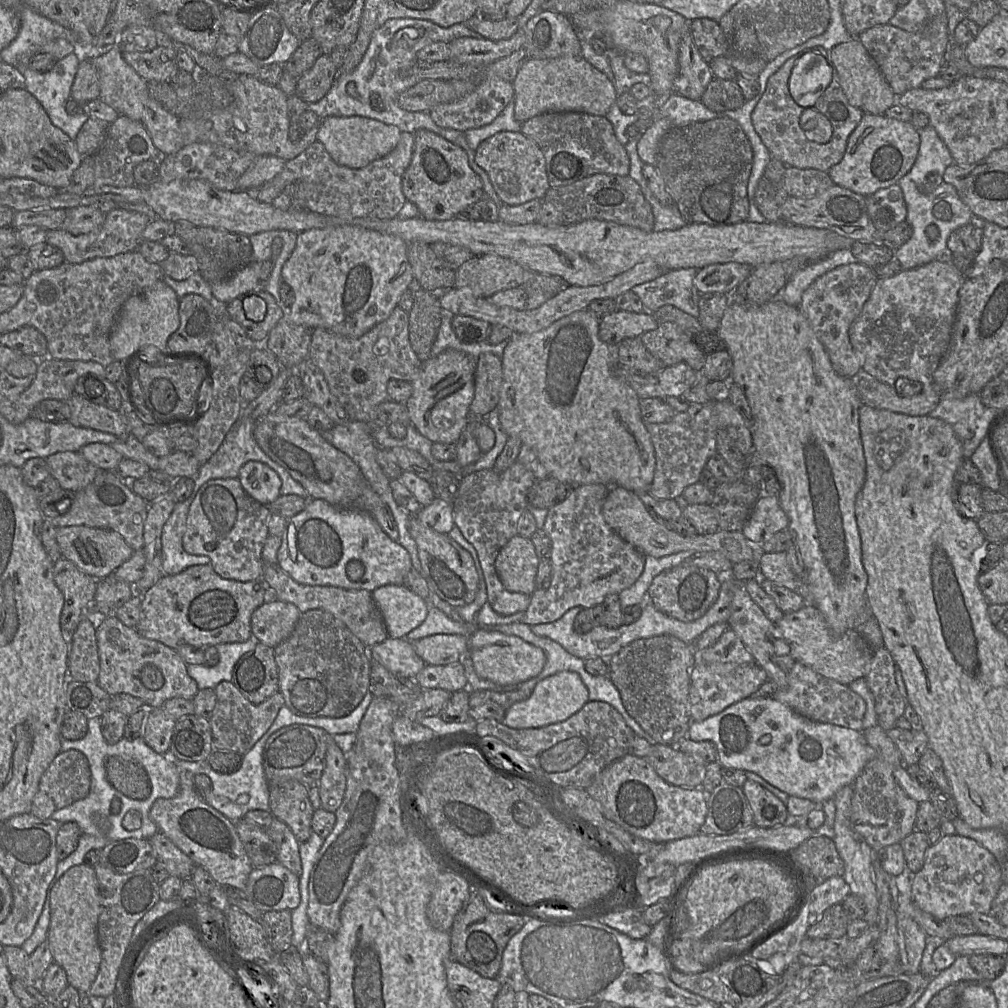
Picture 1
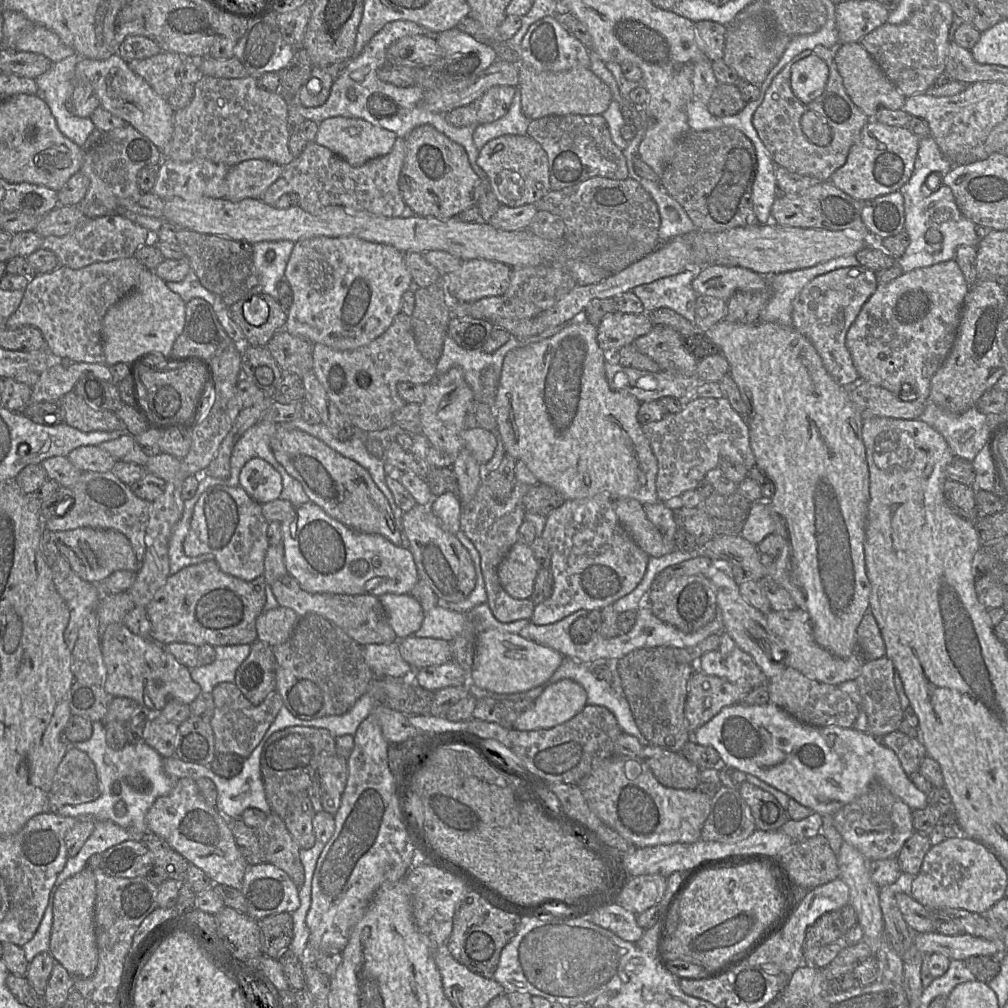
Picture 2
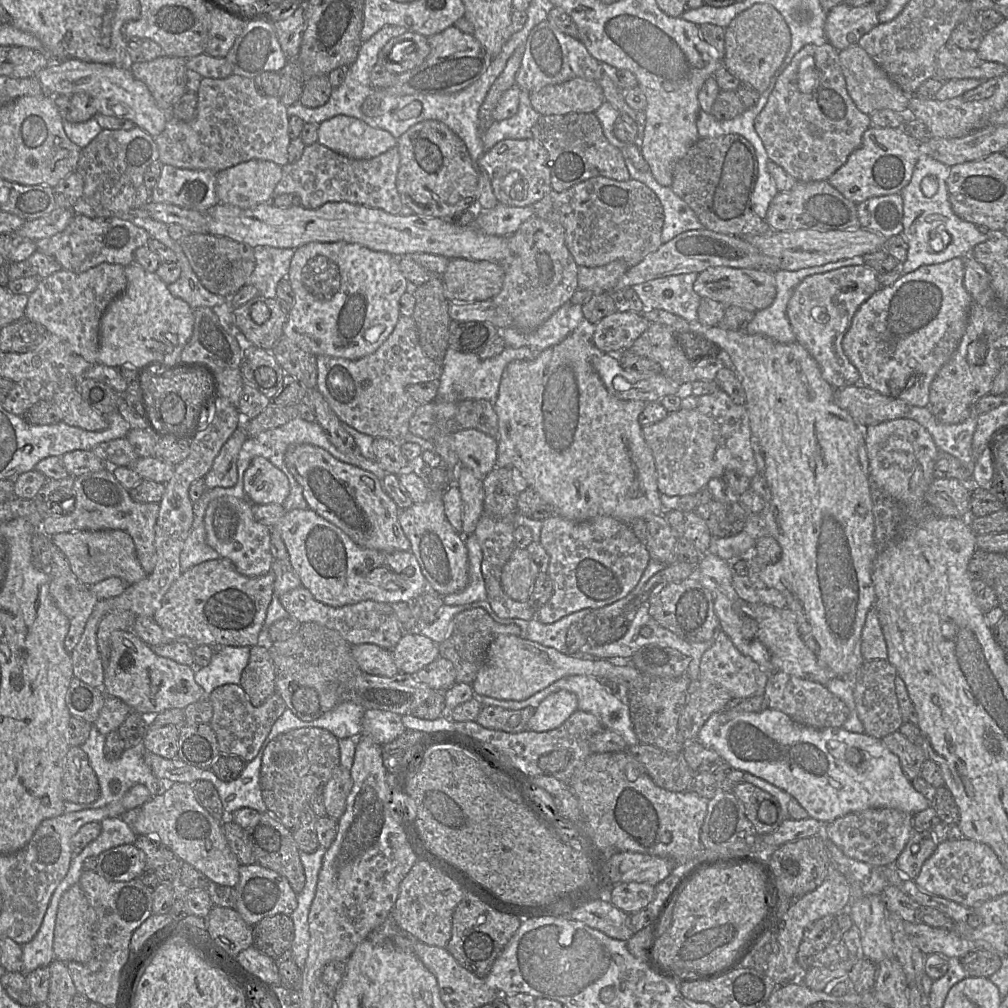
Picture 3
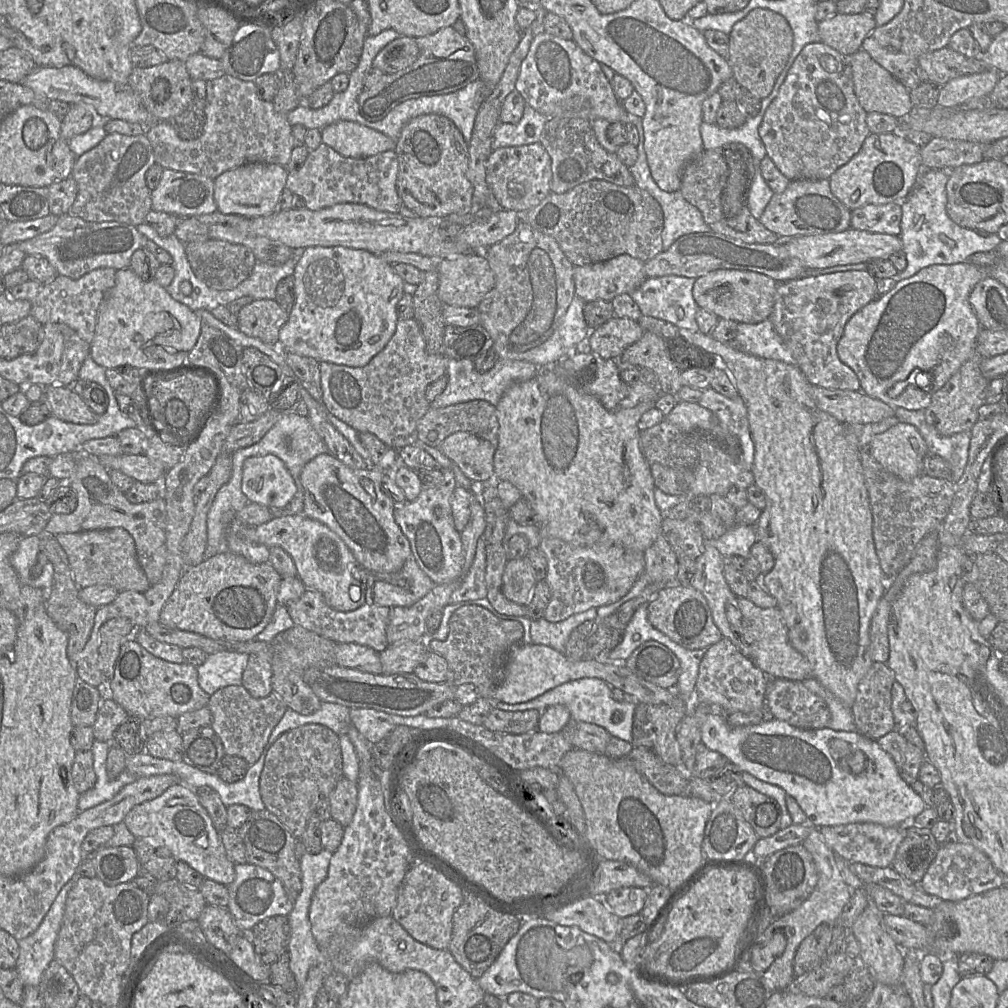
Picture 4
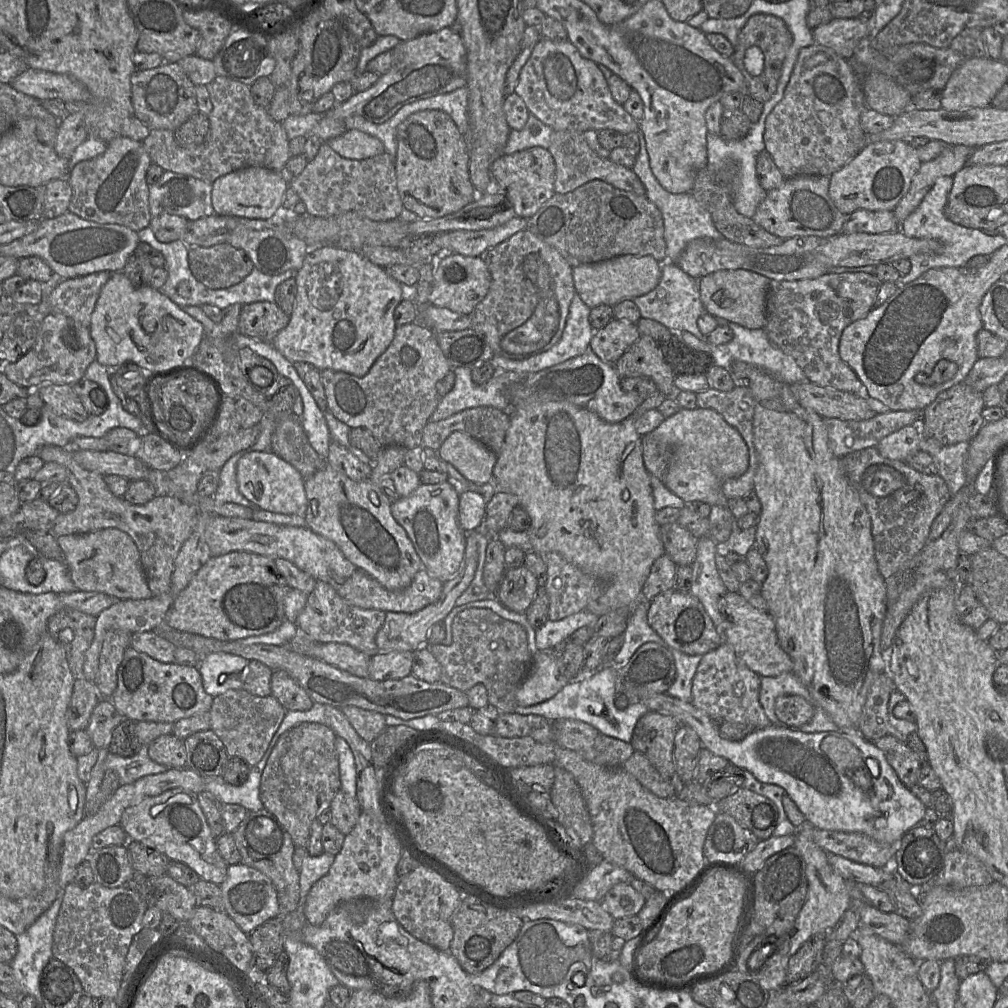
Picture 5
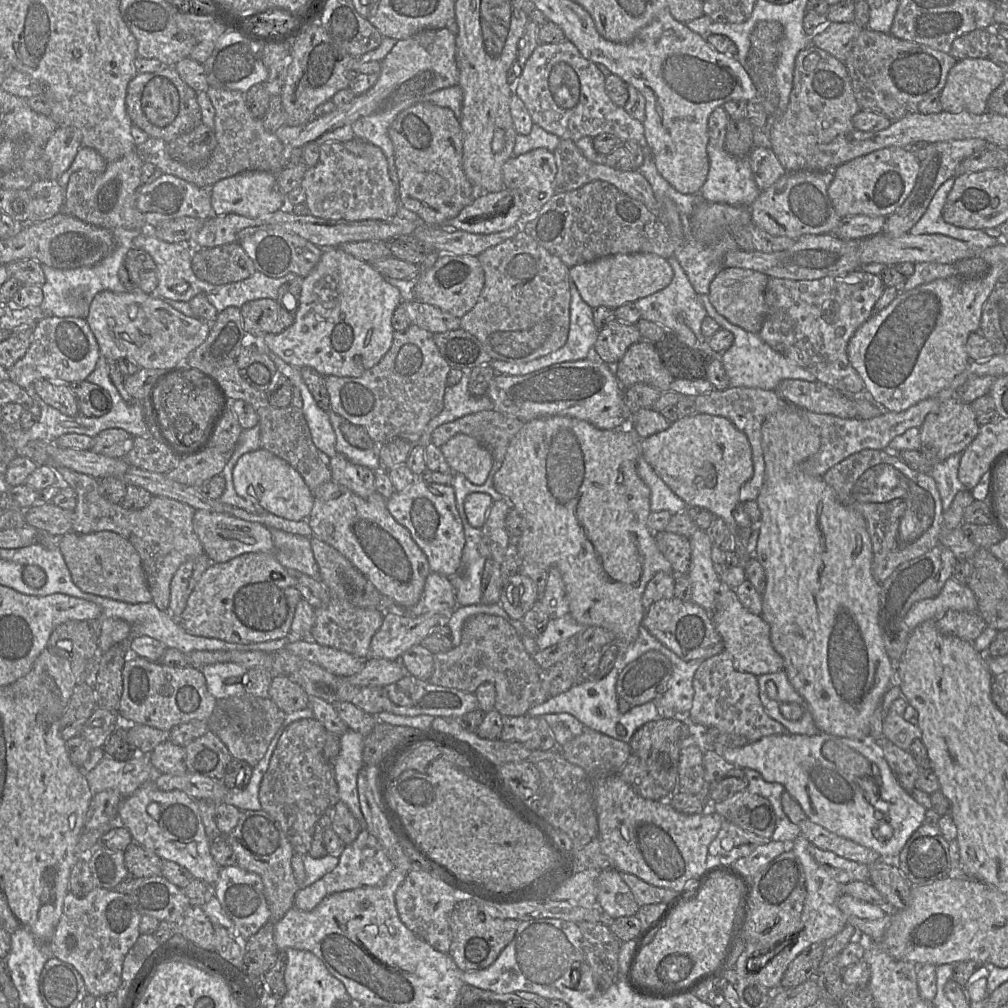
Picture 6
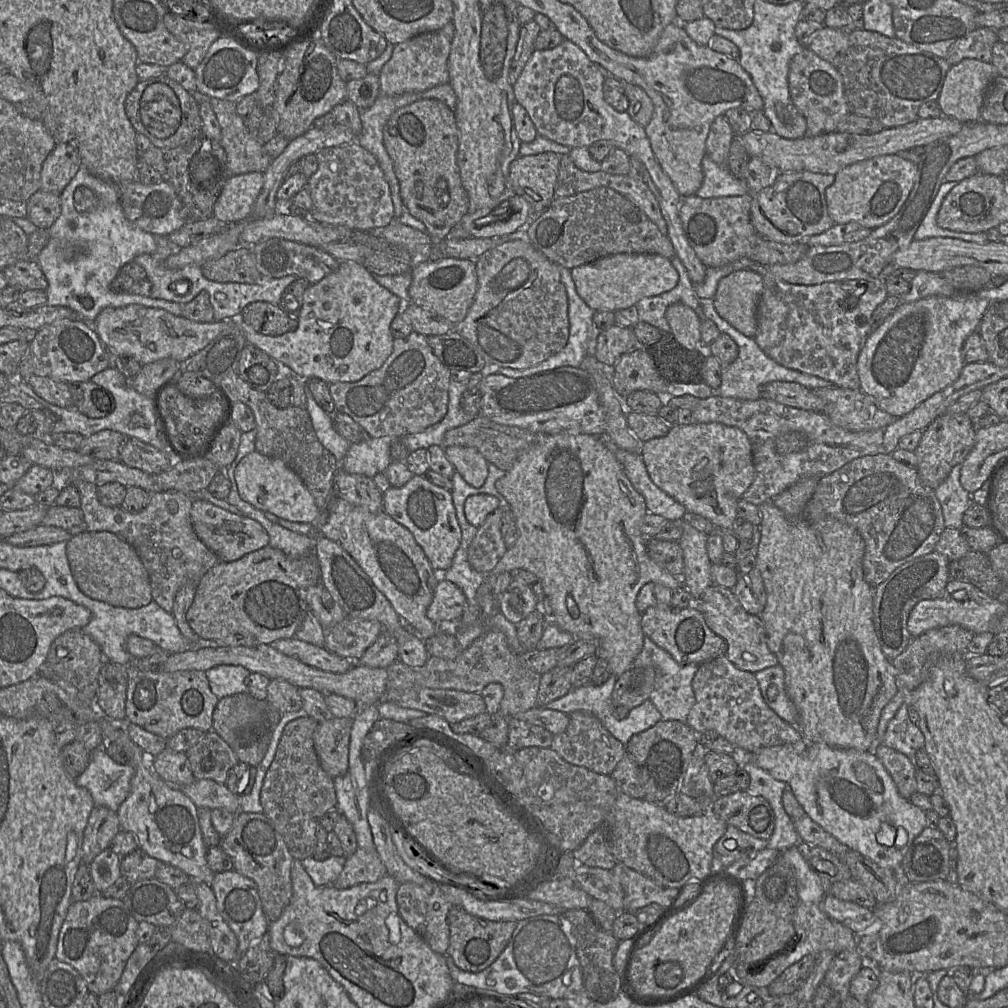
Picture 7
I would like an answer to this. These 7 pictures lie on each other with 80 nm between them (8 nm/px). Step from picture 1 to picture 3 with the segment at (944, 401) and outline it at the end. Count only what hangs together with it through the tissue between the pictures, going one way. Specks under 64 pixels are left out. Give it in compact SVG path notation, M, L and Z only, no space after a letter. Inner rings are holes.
M910 407L906 418L915 420L922 425L931 435L939 452L946 452L957 458L963 465L973 464L972 439L977 426L978 415L971 410L971 415L959 424L942 424L938 422L928 407Z

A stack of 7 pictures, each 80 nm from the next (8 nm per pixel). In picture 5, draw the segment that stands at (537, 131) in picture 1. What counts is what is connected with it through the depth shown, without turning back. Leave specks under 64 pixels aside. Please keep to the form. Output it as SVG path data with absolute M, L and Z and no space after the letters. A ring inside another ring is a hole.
M553 131L548 150L554 158L556 167L554 181L555 193L564 194L571 192L581 185L597 179L605 181L620 190L636 195L646 195L643 183L633 172L632 168L626 168L614 163L608 158L598 156L589 147L583 136L583 132Z

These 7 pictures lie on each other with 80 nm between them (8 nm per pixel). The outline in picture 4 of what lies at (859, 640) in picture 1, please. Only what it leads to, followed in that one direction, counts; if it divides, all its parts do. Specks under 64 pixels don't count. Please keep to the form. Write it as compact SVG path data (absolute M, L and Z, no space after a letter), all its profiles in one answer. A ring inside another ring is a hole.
M738 597L737 608L742 614L740 639L750 647L749 658L769 679L803 681L813 678L813 672L807 659L792 647L788 639L788 630L780 610L761 608L744 597Z

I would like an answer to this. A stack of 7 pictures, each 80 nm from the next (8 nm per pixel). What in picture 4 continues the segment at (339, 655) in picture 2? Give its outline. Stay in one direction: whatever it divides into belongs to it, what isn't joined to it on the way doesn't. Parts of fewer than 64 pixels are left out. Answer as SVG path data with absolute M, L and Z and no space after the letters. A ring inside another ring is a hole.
M299 625L279 633L269 643L272 649L273 691L279 695L288 708L297 713L302 715L315 713L321 707L322 701L304 681L303 674L311 667L325 668L337 665L335 653L337 643Z

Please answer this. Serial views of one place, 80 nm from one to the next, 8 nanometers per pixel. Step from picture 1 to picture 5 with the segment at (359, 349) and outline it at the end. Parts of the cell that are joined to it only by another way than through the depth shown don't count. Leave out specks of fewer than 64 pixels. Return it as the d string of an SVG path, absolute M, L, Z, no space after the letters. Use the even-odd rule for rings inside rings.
M412 322L396 326L392 342L364 376L357 377L331 369L324 369L320 373L328 411L338 420L350 428L368 430L382 447L399 445L410 449L422 446L423 428L428 423L440 399L436 384L450 369L451 367L436 340L436 333L420 322Z

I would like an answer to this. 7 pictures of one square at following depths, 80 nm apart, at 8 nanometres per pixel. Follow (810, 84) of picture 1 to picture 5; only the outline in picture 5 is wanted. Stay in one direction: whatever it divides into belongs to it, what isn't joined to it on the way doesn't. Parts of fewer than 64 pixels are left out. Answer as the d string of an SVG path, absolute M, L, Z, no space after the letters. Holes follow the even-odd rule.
M812 44L805 48L802 48L799 52L797 61L794 65L790 80L785 88L784 96L781 101L773 108L771 113L766 118L765 131L764 131L764 143L765 150L767 150L773 158L778 169L786 178L792 178L797 176L830 176L834 172L838 171L849 161L851 161L867 144L868 135L864 132L860 125L860 116L866 107L864 101L864 94L861 87L861 81L853 72L848 60L840 57L832 49L820 45ZM820 53L826 57L826 61L822 61L819 65L812 69L808 69L805 66L805 61L814 54Z

